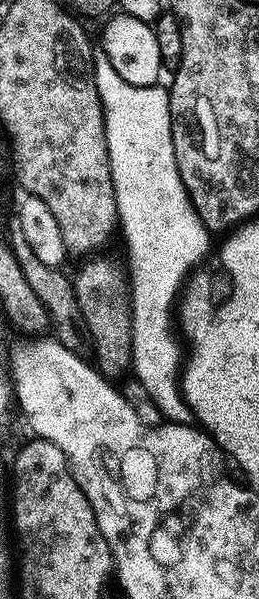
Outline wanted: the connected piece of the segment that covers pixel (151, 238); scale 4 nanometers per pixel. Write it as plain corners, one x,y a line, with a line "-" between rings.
105,56
94,59
94,79
106,117
120,234
126,237
126,246
130,249
128,281
134,319
132,374
148,388
148,396
156,400
163,419
186,424
192,415
182,394
180,375
184,369
184,350
174,339
176,307
188,279
207,261
212,234
200,220
176,164
169,89
161,85
136,88
128,84

